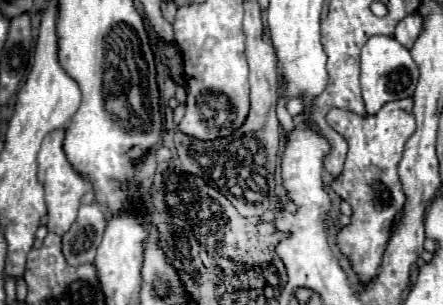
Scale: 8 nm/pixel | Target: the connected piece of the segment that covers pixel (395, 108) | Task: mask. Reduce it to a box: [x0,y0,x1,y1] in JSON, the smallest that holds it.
[327,98,415,282]

